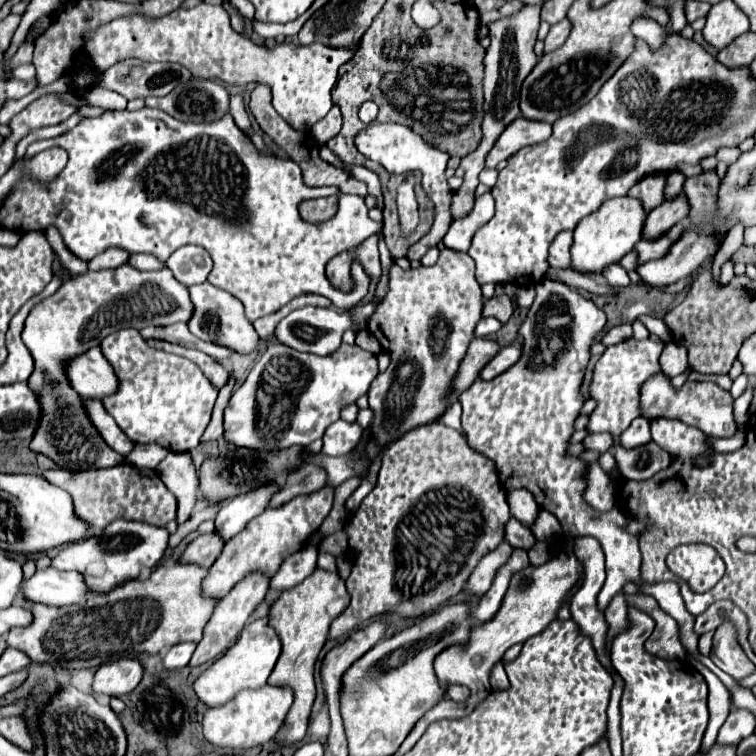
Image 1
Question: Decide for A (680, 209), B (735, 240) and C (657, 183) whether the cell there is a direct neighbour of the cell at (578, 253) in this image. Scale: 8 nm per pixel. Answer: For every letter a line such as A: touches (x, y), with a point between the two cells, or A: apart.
A: touches (642, 226)
B: apart
C: touches (640, 202)

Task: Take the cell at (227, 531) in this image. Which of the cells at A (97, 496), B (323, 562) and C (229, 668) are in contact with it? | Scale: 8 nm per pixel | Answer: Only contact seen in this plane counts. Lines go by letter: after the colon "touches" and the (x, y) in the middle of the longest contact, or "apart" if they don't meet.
A: apart
B: apart
C: apart

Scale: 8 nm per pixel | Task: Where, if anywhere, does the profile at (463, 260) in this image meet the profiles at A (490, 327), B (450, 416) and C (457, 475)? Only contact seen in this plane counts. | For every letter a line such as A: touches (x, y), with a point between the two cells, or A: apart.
A: touches (476, 326)
B: touches (443, 412)
C: touches (411, 430)

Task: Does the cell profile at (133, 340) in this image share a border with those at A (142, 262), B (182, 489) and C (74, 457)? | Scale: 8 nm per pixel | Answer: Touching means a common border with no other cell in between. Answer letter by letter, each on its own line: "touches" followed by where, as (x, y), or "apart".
A: apart
B: touches (179, 450)
C: touches (118, 329)

